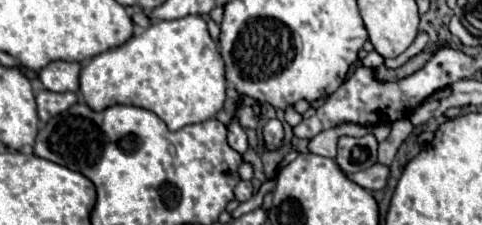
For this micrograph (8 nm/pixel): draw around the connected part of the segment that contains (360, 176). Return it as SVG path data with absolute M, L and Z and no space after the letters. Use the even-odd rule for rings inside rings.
M375 164L369 170L361 170L361 172L355 172L355 174L349 174L351 182L359 184L361 188L365 188L369 192L383 190L385 184L387 184L387 178L389 178L389 168L383 166L383 164Z

